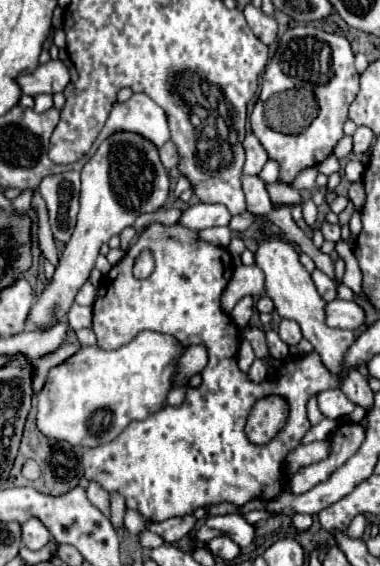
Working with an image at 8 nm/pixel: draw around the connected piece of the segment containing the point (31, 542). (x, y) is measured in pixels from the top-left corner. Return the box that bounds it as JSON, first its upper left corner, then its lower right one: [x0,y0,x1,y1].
[22,518,50,550]

